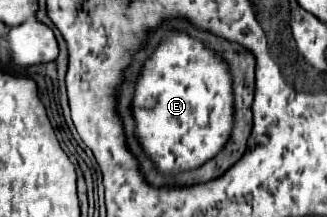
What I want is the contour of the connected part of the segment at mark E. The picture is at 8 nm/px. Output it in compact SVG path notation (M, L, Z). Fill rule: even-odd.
M171 32L145 62L135 88L137 138L159 172L175 174L211 160L233 128L233 90L227 64L199 40Z

